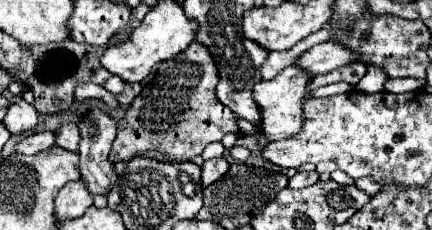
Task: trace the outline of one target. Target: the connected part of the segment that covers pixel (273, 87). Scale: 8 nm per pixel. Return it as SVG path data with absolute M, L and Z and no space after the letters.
M291 65L289 69L283 69L275 79L259 81L253 87L253 99L257 101L257 105L261 109L261 121L257 125L257 131L263 133L267 141L281 141L285 137L295 135L301 129L301 123L303 123L301 107L309 99L309 89L307 89L309 79L311 79L309 73Z

